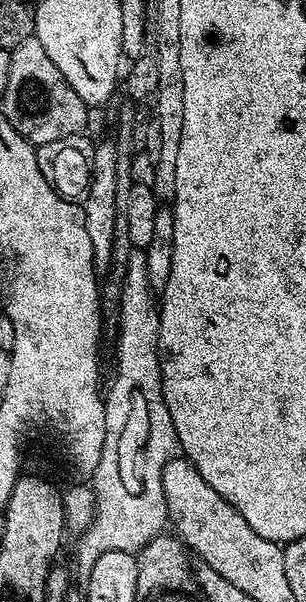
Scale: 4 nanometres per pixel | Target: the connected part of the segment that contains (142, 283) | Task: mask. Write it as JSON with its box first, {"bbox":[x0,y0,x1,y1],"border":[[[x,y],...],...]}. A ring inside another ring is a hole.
{"bbox":[79,250,180,580],"border":[[[132,250],[127,270],[121,275],[119,292],[119,340],[115,343],[115,376],[111,379],[111,388],[105,391],[105,449],[101,453],[101,461],[93,476],[95,489],[95,520],[79,543],[79,575],[80,580],[87,580],[93,573],[93,565],[97,557],[106,551],[130,551],[138,553],[146,547],[151,539],[155,539],[168,526],[167,498],[163,492],[163,470],[170,459],[176,458],[180,450],[179,439],[173,429],[173,421],[169,417],[169,409],[163,400],[163,368],[159,350],[159,303],[156,292],[149,285],[149,273],[145,270],[146,250]],[[139,411],[143,414],[143,436],[139,443],[127,443],[127,434],[135,427],[135,418]]]}

